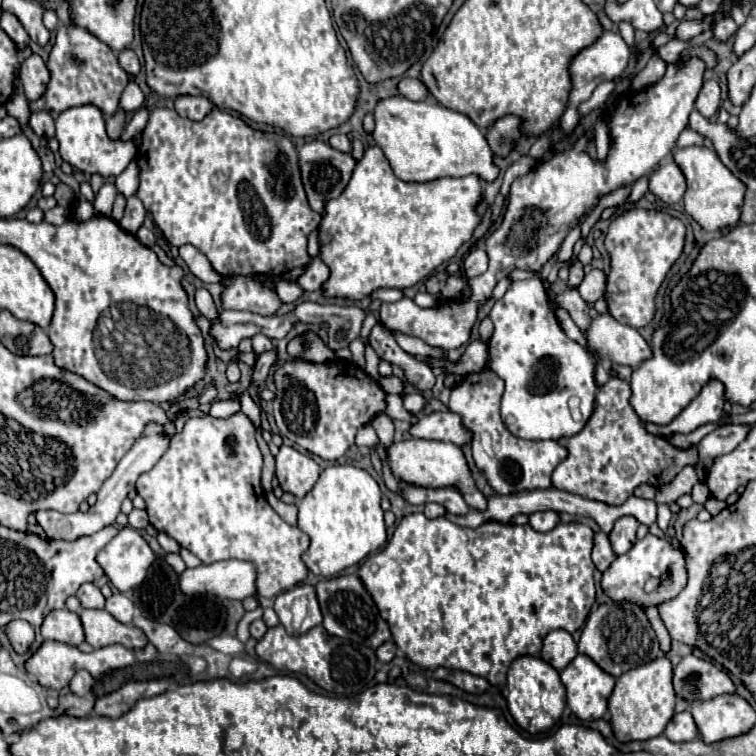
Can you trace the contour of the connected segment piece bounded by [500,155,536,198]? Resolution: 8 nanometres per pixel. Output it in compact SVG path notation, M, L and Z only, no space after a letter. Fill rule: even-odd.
M529 155L522 156L518 161L513 163L505 172L500 193L505 196L509 195L511 183L520 176L528 173L536 164L535 159Z

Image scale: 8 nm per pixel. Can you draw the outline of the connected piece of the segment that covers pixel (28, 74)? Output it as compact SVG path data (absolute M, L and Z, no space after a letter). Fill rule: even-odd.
M31 55L23 65L21 65L21 73L19 73L23 91L27 95L29 101L37 101L43 93L45 87L49 83L49 69L45 65L45 61L39 55Z

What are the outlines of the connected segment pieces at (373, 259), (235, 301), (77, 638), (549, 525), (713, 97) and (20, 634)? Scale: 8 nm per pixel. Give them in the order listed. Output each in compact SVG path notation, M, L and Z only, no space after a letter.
M369 147L363 159L357 161L353 177L345 191L337 199L331 199L327 203L327 213L319 223L321 259L331 269L331 275L323 285L323 293L329 297L363 299L371 291L381 287L413 287L417 281L425 279L437 265L449 261L463 243L471 241L475 227L483 221L483 215L477 211L481 201L483 187L477 175L459 179L441 177L427 183L405 183L393 175L381 147Z
M257 275L229 277L229 285L221 293L221 303L223 309L243 309L263 317L273 317L281 307L275 289Z
M67 609L53 611L45 617L45 621L41 625L41 635L45 639L53 639L53 641L59 641L59 643L75 645L75 647L85 641L79 613L67 611Z
M535 511L529 515L529 525L535 531L551 531L559 523L559 515L555 511Z
M705 81L699 91L699 97L695 101L697 111L707 119L713 117L719 111L719 101L721 101L719 95L721 95L721 91L719 91L717 81Z
M17 619L17 621L11 621L7 625L7 635L9 635L9 641L15 649L15 653L23 655L29 651L31 643L35 641L35 629L31 623L25 623L23 619Z

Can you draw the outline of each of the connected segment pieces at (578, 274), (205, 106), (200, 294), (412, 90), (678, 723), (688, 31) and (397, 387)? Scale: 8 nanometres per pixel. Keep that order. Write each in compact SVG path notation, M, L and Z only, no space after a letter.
M575 257L575 259L571 261L571 265L569 265L567 285L569 285L569 287L573 287L573 289L577 289L577 287L579 287L579 283L583 281L583 277L585 277L585 269L583 269L583 265L581 265L579 257Z
M191 95L175 97L173 105L175 105L175 111L181 117L187 117L191 121L201 121L213 109L209 99L205 99L205 97L191 97Z
M197 287L197 291L195 291L195 305L201 311L201 315L205 315L209 321L217 319L217 307L213 305L213 299L211 299L207 289Z
M403 77L399 81L399 95L411 99L411 101L427 101L429 99L429 89L421 79L411 79Z
M689 711L675 713L673 719L669 721L669 725L665 727L665 735L667 735L667 739L671 739L675 743L693 741L697 737L697 725L693 721L693 715Z
M713 15L713 17L703 17L701 21L681 21L681 25L679 25L679 29L677 29L677 37L683 39L683 41L693 39L695 35L699 35L703 29L709 27L711 19L717 19L717 17Z
M392 374L391 377L381 377L377 383L379 383L379 387L381 387L383 391L401 395L401 387L403 387L403 383L401 383L401 379L397 379L395 375Z

